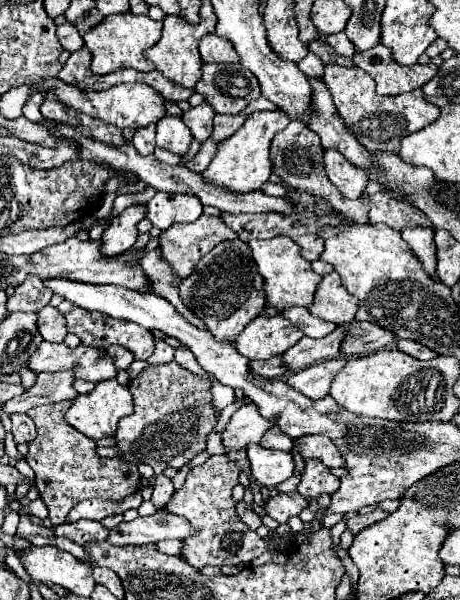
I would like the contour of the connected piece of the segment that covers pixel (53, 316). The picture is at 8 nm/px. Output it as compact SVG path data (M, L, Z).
M45 306L39 312L39 332L43 336L43 340L49 342L63 342L65 334L67 334L67 324L65 324L65 316L61 316L61 312L57 308Z

